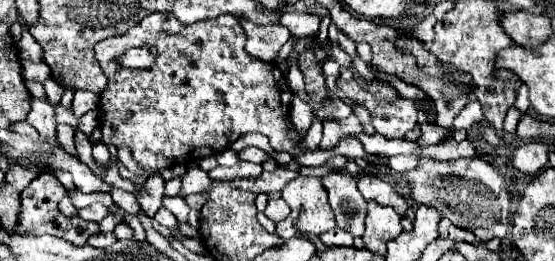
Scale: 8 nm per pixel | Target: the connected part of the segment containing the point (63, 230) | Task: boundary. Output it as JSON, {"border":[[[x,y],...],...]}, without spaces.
{"border":[[[40,173],[22,193],[20,193],[20,203],[22,203],[22,211],[20,211],[20,225],[22,229],[26,229],[28,233],[34,235],[50,234],[62,237],[70,243],[76,245],[84,245],[86,239],[98,231],[96,225],[92,221],[84,221],[82,217],[66,217],[62,215],[62,211],[58,209],[58,201],[66,195],[66,187],[52,175],[52,173]]]}

